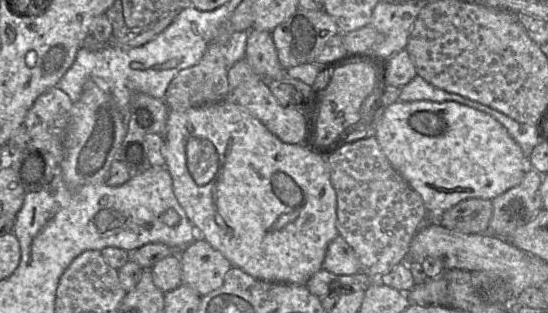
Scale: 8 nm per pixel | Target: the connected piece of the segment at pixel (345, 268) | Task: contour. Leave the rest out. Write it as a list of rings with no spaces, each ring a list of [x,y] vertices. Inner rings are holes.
[[[340,234],[328,245],[322,269],[336,275],[353,275],[361,272],[355,252]]]

